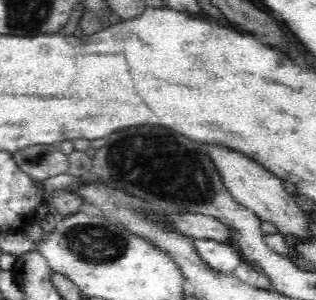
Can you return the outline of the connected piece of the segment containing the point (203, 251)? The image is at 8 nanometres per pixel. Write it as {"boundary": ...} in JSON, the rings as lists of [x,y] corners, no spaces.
{"boundary":[[[203,239],[194,240],[192,244],[201,260],[216,273],[233,274],[243,262],[242,255],[224,243]]]}

